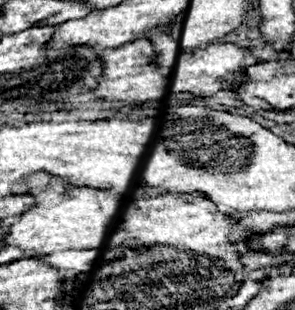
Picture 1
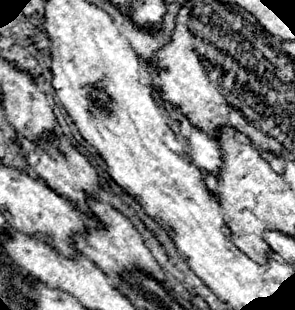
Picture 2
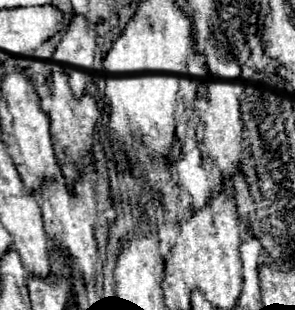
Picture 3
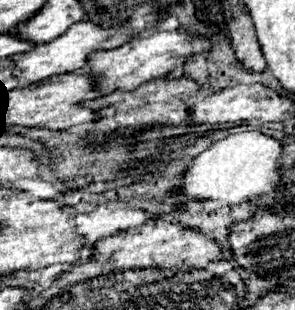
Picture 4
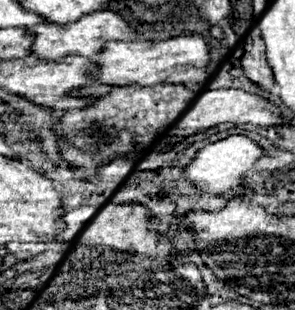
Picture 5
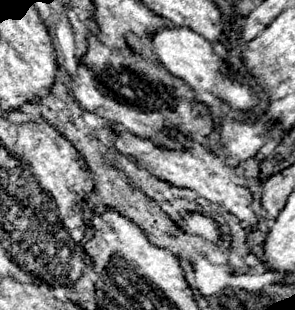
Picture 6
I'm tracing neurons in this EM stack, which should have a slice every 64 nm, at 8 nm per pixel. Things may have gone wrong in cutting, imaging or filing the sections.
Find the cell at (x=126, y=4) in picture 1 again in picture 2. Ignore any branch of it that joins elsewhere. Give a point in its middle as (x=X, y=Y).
(x=81, y=278)

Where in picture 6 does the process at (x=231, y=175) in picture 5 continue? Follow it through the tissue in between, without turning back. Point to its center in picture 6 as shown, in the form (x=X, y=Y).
(x=196, y=224)

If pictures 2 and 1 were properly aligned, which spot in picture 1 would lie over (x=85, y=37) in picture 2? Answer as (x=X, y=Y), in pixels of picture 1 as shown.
(x=274, y=177)

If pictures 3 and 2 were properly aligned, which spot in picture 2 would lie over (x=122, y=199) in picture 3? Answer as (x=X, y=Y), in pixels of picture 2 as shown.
(x=166, y=215)

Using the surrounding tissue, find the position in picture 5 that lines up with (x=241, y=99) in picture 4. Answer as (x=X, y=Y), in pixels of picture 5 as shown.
(x=240, y=99)

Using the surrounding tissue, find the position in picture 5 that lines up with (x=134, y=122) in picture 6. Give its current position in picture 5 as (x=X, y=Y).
(x=128, y=151)

